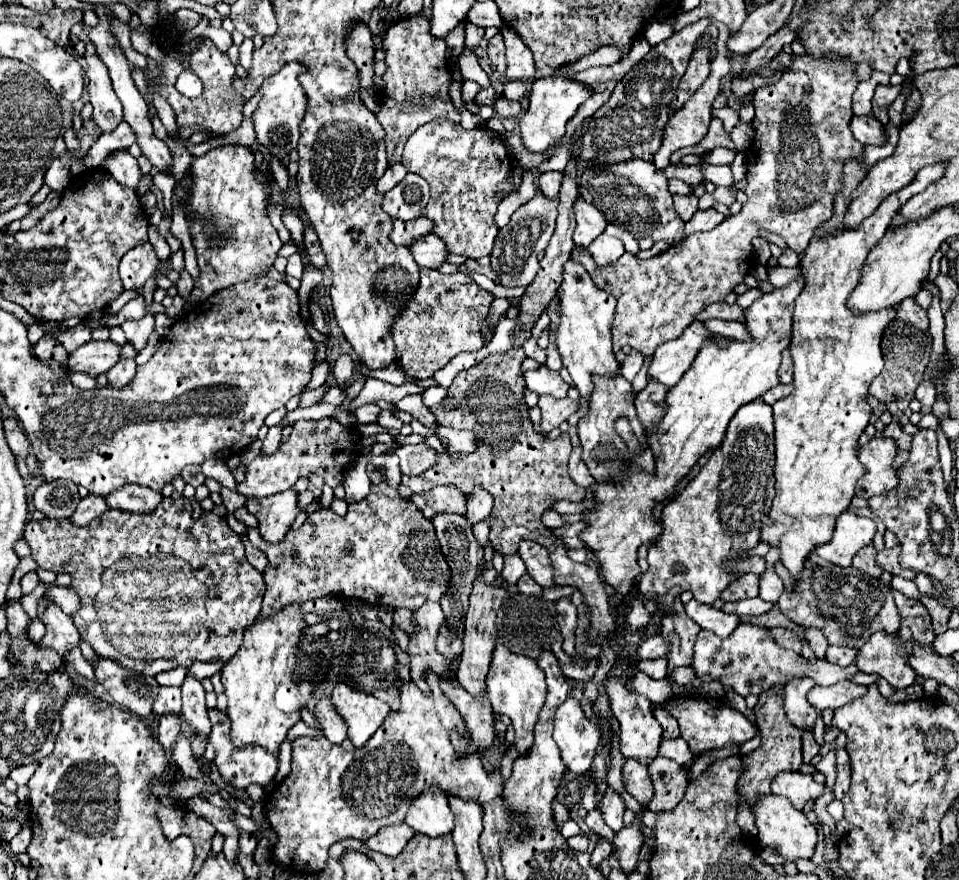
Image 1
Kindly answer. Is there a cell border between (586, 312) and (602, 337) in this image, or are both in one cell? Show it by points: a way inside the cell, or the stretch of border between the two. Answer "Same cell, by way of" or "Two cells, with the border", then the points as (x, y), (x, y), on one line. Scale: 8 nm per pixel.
Same cell, by way of (598, 341)

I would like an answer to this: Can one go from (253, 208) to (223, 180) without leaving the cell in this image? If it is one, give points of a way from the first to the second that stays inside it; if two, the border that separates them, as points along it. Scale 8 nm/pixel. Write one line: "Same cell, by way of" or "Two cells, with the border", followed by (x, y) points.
Same cell, by way of (255, 200)

